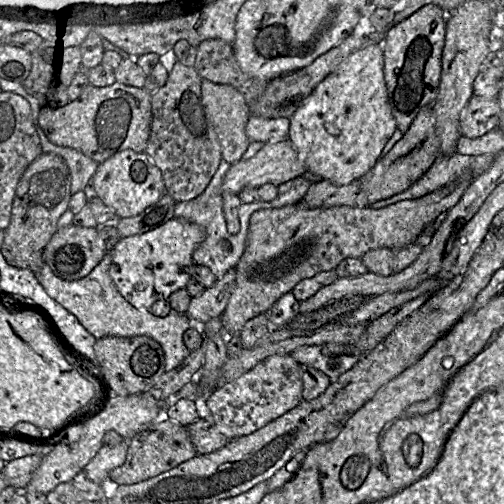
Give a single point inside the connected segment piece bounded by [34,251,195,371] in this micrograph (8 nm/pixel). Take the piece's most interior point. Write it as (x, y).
(94, 300)

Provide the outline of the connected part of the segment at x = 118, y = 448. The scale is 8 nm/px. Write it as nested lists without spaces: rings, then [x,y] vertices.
[[[126,439],[115,446],[102,445],[93,459],[84,467],[83,473],[96,484],[107,485],[109,473],[125,462],[128,448],[129,441]]]

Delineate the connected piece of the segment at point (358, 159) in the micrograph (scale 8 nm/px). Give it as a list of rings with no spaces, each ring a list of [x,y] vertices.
[[[371,44],[350,54],[320,82],[290,118],[287,139],[295,147],[305,169],[336,185],[360,179],[381,158],[381,152],[397,129],[384,79],[382,44]]]

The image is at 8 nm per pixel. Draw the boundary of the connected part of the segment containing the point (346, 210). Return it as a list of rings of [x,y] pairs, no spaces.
[[[463,177],[421,198],[400,201],[380,209],[355,206],[311,209],[299,202],[281,208],[260,209],[253,212],[249,221],[245,250],[235,266],[235,289],[220,316],[225,335],[239,334],[247,321],[266,313],[278,299],[292,291],[300,281],[321,272],[335,270],[346,258],[361,258],[366,252],[377,248],[397,251],[415,244],[426,227],[437,222],[459,202],[471,182],[470,178]]]

